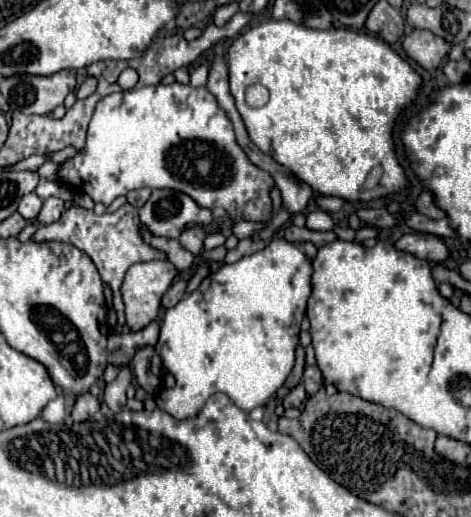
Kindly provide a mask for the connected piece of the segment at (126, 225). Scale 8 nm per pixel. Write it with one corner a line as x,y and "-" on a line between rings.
129,203
121,205
115,213
103,213
103,215
95,215
93,211
87,211
87,209
81,209
81,207
69,207
57,223
39,225
33,239
39,241
39,243
41,241
65,241
65,243
71,243
77,249
85,251
93,259
93,263
97,265
103,283
107,283
113,291
113,307
117,311
117,323
119,325
125,325
123,299
121,299
121,283
123,283
125,271
133,263
165,259
165,251
159,251
159,249
155,249
155,247
151,247
143,241
137,209

